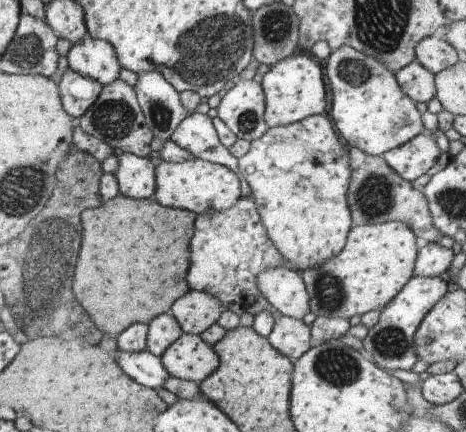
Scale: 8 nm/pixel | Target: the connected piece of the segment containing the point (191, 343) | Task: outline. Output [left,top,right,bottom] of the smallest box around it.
[161,335,220,385]

